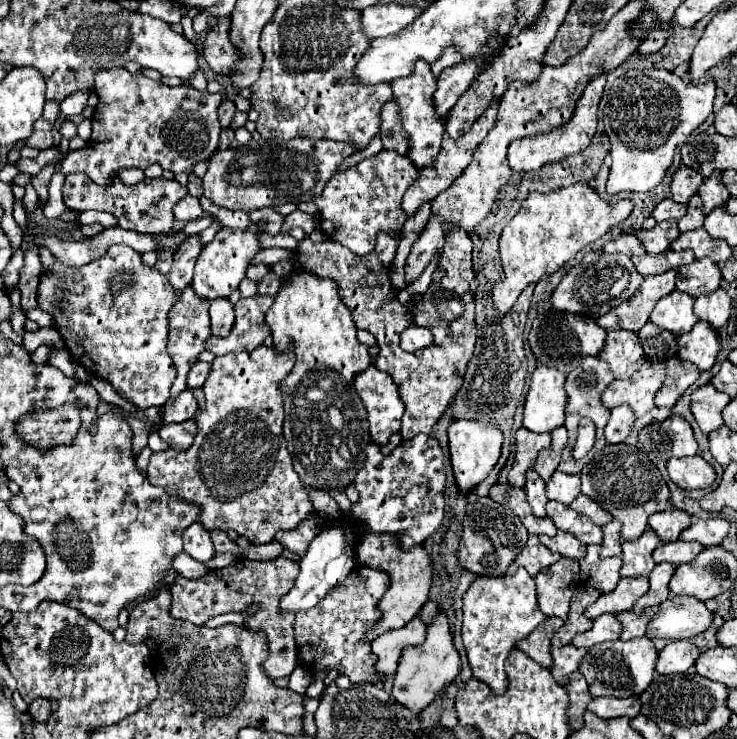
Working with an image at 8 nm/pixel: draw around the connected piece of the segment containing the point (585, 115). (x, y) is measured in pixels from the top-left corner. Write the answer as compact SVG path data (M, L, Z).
M603 74L595 76L587 84L583 96L577 102L575 114L573 114L573 118L567 124L563 124L563 126L559 126L559 128L555 128L555 130L551 130L547 134L535 134L535 136L527 136L527 138L515 140L509 146L509 154L507 154L511 168L515 172L531 172L531 170L539 170L545 164L561 162L561 160L577 154L577 152L583 152L591 144L591 140L595 136L595 130L597 130L597 108L599 108L599 100L601 100L603 88L605 88L605 76Z

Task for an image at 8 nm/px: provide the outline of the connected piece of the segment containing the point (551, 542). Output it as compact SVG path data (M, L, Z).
M559 530L557 536L549 538L549 536L541 536L539 538L549 550L555 550L559 552L561 556L567 556L567 558L577 558L581 560L585 556L585 544L581 540L577 540L573 534L569 532L563 532Z

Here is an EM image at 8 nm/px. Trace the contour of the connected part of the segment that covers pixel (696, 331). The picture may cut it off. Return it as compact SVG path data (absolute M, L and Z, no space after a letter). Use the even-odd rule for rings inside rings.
M699 320L695 324L695 328L691 332L687 332L687 334L679 336L677 342L679 342L677 356L681 360L693 362L701 372L713 368L721 344L719 344L717 330L711 328L711 324Z

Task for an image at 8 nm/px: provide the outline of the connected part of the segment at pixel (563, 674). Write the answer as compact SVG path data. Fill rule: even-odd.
M569 644L563 648L551 648L551 654L553 654L553 662L555 662L555 666L551 668L551 674L561 686L565 686L569 682L569 676L579 668L583 654L587 654L587 650L575 648Z

